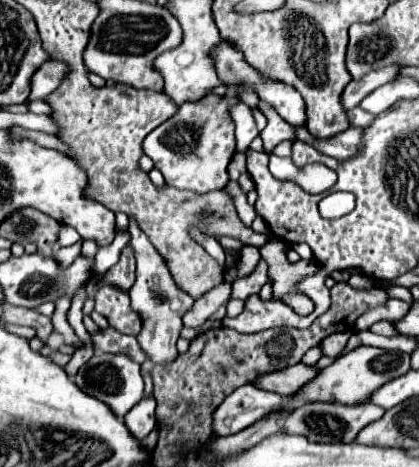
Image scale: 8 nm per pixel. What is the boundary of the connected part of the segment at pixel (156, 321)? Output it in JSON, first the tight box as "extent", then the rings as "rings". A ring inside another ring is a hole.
{"extent":[128,220,194,364],"rings":[[[130,220],[128,232],[130,232],[130,244],[136,252],[136,282],[128,294],[132,300],[132,308],[142,316],[142,330],[138,334],[138,344],[146,352],[150,362],[172,364],[178,356],[176,340],[182,328],[182,316],[194,306],[194,298],[186,294],[182,288],[178,288],[174,278],[170,276],[170,270],[166,268],[164,258],[156,252],[146,234],[138,230],[134,220]]]}

